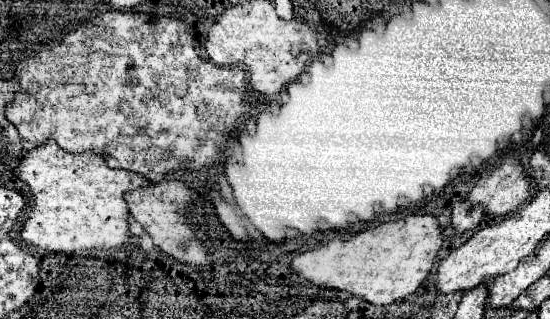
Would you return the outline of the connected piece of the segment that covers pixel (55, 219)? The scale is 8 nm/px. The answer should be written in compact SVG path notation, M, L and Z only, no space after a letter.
M47 141L41 147L31 149L21 161L17 175L23 181L27 181L27 185L31 187L35 195L35 207L21 229L21 237L27 243L33 243L41 249L59 251L59 253L75 253L75 251L85 251L85 249L115 249L115 247L123 247L125 243L129 243L131 239L129 207L123 195L137 187L151 185L151 181L139 173L111 169L107 167L107 161L103 161L103 157L91 155L91 153L75 155L75 153L61 149L55 141Z

